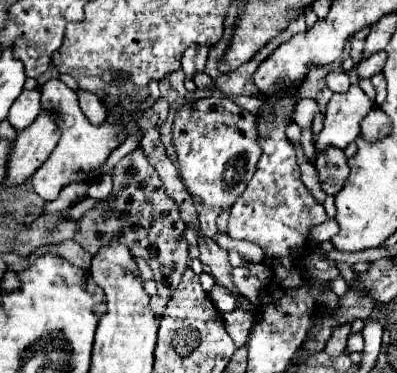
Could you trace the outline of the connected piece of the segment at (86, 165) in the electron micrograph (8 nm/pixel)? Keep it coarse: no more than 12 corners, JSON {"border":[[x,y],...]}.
{"border":[[58,78],[40,86],[42,108],[60,116],[62,138],[34,172],[44,200],[90,180],[124,140],[94,126]]}

